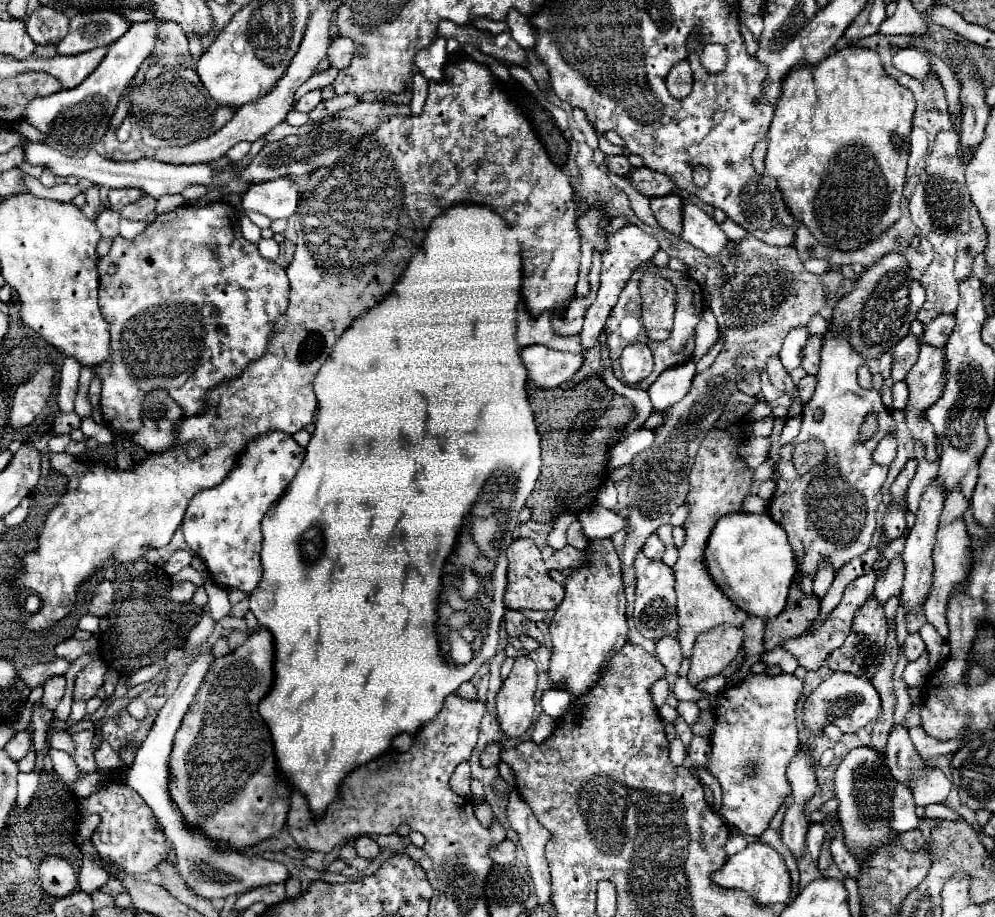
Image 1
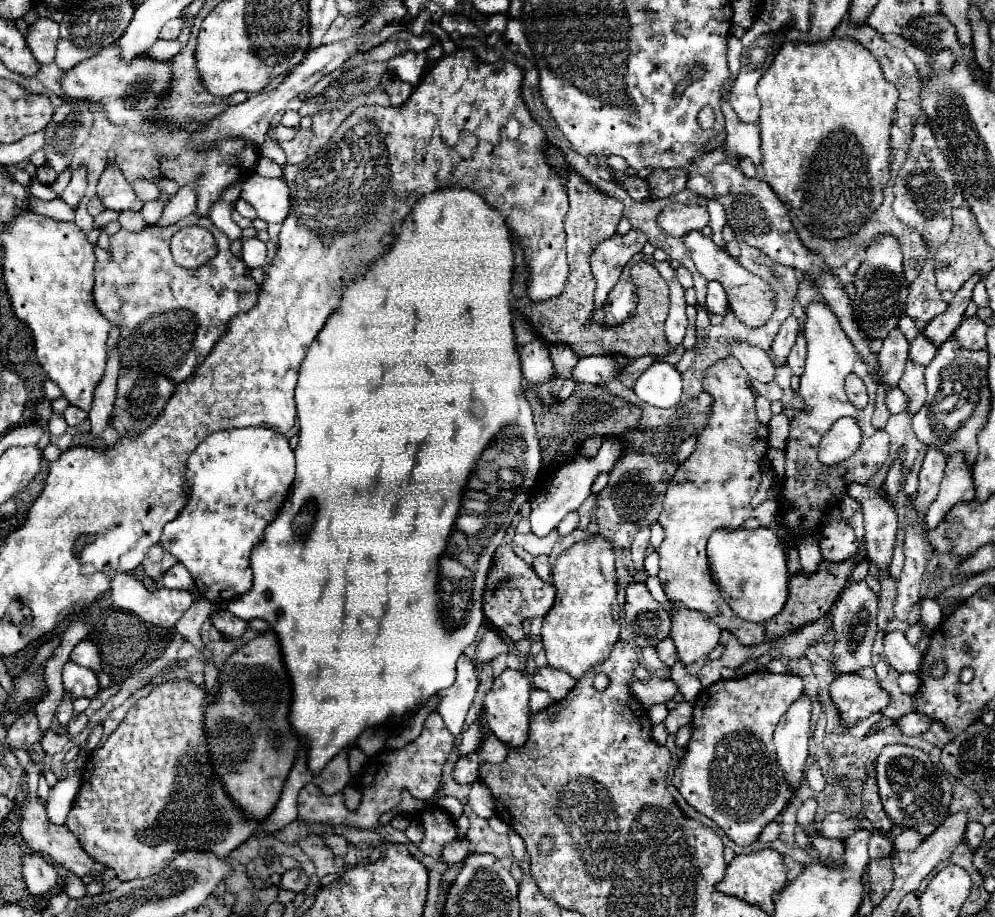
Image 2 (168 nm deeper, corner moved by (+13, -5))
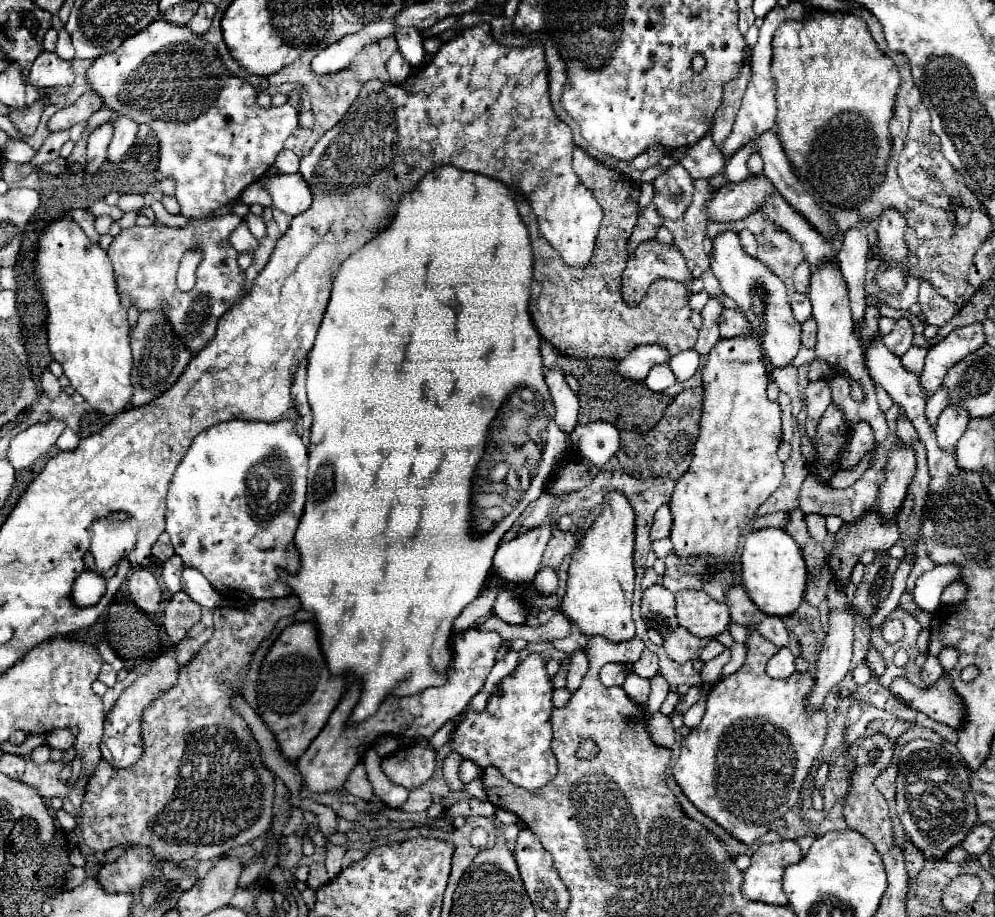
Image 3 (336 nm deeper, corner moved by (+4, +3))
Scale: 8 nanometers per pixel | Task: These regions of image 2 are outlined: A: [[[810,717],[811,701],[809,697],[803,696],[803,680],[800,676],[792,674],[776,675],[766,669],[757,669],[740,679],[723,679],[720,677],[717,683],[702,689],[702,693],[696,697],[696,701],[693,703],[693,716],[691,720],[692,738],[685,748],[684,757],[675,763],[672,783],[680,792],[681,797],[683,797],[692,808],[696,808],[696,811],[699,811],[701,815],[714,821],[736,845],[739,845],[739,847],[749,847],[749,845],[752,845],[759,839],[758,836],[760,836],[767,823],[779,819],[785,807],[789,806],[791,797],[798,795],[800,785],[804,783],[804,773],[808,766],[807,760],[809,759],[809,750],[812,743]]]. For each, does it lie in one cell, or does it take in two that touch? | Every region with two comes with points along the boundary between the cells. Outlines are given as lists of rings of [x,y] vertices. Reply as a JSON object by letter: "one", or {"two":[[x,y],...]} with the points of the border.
{"A":{"two":[[802,696],[781,716],[772,734],[776,763],[788,787],[790,797]]}}

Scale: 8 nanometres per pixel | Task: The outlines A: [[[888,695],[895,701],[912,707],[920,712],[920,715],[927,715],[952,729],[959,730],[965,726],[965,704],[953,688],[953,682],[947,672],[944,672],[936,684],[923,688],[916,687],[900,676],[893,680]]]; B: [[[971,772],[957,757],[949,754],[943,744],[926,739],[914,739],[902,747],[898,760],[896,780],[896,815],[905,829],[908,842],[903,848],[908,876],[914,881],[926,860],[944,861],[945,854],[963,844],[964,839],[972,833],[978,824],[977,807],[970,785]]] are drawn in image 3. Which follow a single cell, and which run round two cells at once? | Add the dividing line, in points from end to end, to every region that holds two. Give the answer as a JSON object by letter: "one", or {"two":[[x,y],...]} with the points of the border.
{"A":"one","B":{"two":[[908,840],[916,847],[925,860]]}}

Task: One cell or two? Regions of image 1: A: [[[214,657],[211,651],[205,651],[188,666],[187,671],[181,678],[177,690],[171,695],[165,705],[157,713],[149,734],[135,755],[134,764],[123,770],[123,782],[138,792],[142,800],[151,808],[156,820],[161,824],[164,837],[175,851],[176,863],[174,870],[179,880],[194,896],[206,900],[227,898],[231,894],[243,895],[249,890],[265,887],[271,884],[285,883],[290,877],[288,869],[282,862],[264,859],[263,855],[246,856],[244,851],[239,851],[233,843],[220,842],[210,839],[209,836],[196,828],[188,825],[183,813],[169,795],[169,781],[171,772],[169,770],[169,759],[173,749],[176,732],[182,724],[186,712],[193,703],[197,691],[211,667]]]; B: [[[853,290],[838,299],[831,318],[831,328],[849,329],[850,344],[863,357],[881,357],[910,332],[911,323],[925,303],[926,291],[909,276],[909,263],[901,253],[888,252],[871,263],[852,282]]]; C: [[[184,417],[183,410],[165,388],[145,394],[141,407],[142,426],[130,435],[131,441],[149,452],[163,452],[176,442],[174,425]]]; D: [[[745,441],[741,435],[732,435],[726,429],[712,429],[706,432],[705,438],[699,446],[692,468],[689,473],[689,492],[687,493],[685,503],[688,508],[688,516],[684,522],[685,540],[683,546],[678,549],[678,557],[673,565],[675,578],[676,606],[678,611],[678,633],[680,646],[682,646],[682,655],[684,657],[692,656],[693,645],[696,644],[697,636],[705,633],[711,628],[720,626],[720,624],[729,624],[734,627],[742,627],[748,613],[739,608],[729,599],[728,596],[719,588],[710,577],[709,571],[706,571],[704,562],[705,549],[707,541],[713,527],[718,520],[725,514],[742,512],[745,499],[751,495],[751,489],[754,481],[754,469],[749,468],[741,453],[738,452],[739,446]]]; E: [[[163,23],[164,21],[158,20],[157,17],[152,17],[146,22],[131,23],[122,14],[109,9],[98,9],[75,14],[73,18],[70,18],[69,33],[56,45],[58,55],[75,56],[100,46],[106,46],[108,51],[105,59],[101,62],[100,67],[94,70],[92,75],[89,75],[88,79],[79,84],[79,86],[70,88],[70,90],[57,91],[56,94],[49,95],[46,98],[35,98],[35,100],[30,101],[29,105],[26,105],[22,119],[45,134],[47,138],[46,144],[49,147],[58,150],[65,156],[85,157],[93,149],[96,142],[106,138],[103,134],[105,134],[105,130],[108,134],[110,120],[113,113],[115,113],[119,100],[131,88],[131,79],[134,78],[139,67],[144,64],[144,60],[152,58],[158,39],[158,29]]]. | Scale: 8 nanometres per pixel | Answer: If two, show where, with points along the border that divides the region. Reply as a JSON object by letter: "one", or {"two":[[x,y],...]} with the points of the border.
{"A":"one","B":"one","C":"one","D":"one","E":{"two":[[132,23],[119,38],[107,46]]}}

